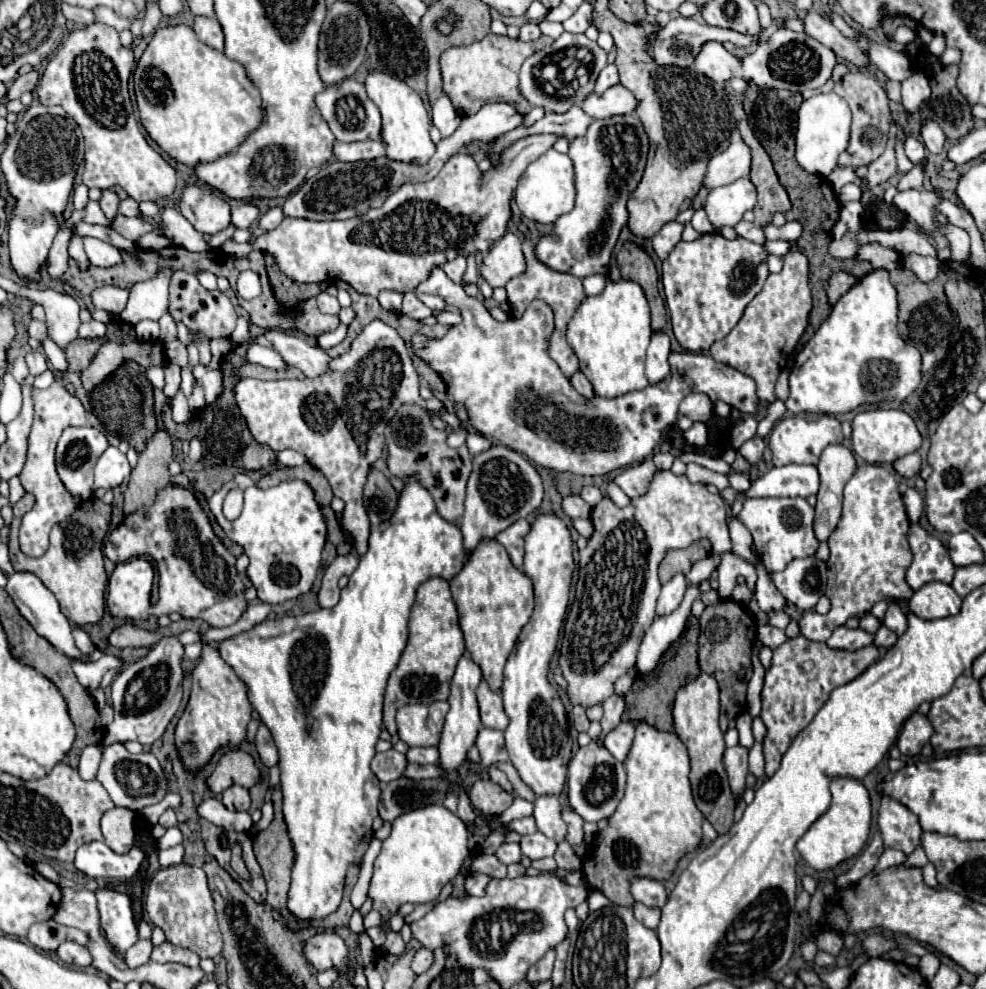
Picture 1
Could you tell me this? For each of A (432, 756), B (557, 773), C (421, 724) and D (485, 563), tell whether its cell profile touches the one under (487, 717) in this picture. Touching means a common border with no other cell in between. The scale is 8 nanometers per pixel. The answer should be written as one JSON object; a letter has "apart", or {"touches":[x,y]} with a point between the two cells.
{"A":"apart","B":{"touches":[504,710]},"C":"apart","D":{"touches":[489,686]}}

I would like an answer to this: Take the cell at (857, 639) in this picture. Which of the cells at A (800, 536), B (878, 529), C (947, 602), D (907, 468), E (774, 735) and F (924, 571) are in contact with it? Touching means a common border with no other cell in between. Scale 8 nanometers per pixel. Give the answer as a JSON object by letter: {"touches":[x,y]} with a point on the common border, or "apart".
{"A":"apart","B":{"touches":[833,631]},"C":"apart","D":"apart","E":{"touches":[847,649]},"F":"apart"}

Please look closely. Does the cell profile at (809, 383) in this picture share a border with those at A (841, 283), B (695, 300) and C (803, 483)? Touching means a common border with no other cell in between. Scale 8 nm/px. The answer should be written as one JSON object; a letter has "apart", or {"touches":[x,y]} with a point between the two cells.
{"A":{"touches":[845,292]},"B":"apart","C":"apart"}

